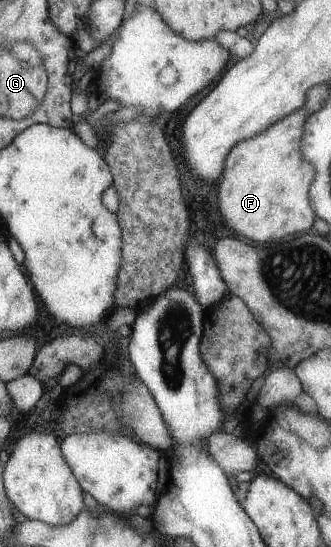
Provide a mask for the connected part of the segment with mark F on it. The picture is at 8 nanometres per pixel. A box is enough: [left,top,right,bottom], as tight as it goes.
[217,106,315,245]

